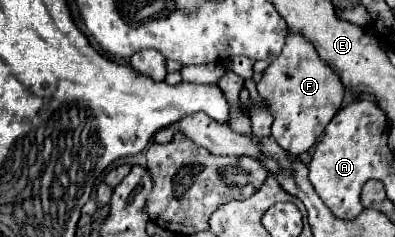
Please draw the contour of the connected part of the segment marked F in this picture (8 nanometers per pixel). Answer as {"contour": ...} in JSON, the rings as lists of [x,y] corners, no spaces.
{"contour":[[[302,35],[286,37],[282,53],[264,69],[256,87],[274,117],[272,137],[294,157],[306,153],[318,141],[326,123],[338,113],[344,99],[344,85],[340,77],[316,55],[314,47]]]}

